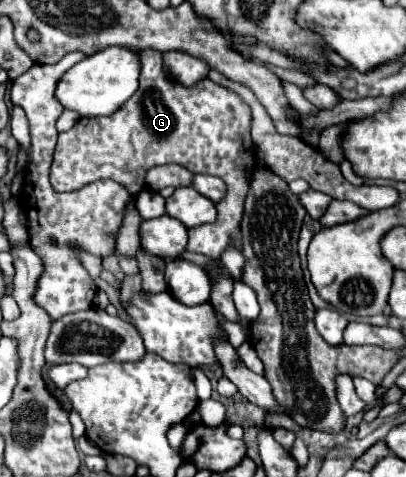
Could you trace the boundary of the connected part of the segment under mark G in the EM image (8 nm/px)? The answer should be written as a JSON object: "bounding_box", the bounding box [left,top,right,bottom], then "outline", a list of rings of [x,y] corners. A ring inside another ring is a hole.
{"bounding_box":[50,50,256,260],"outline":[[[142,50],[140,86],[116,114],[100,118],[80,118],[70,130],[58,134],[50,182],[58,192],[78,190],[92,180],[110,178],[130,194],[138,194],[146,170],[160,164],[180,164],[190,172],[216,174],[226,182],[226,198],[216,204],[218,216],[212,224],[188,230],[188,250],[220,260],[228,246],[242,250],[242,208],[256,168],[256,146],[250,138],[250,108],[228,88],[204,78],[186,88],[172,80],[160,64],[162,54]]]}

